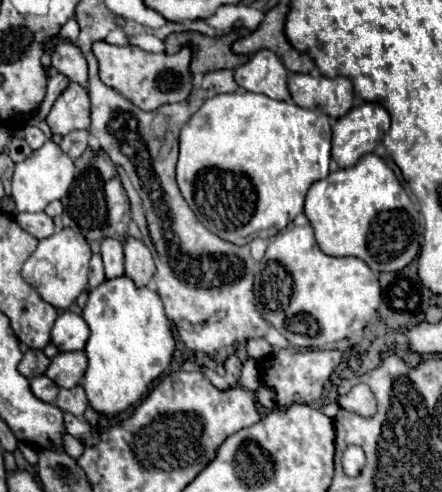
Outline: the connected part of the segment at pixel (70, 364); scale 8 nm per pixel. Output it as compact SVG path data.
M60 352L52 358L46 376L52 378L60 388L74 388L80 384L88 366L84 352Z

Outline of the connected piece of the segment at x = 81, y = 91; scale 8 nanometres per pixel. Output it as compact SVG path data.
M70 82L68 88L58 96L46 122L52 134L70 134L72 130L82 130L90 126L90 96L84 86Z

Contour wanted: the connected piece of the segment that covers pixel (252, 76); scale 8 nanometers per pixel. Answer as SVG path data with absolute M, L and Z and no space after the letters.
M260 50L246 64L234 70L234 80L248 92L260 92L274 100L292 102L292 96L286 86L288 70L280 58L270 50Z

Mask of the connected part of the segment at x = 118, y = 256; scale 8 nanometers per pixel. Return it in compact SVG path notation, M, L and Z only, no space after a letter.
M106 238L102 242L102 260L104 260L104 270L106 278L118 278L124 276L124 246L122 242L114 238Z

